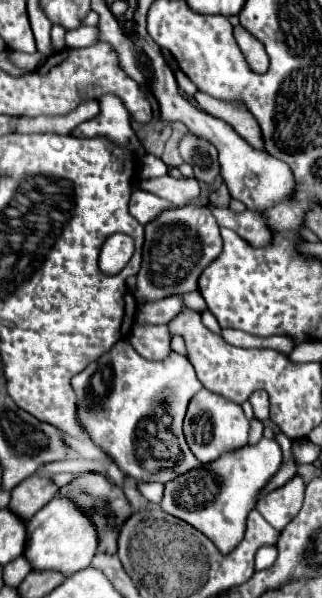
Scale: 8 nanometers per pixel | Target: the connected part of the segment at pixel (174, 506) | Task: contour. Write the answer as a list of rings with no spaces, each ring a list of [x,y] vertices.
[[[261,439],[257,445],[245,445],[239,451],[225,453],[219,461],[207,463],[201,469],[193,469],[191,473],[179,475],[175,481],[165,483],[161,509],[187,521],[207,535],[219,551],[229,553],[243,539],[247,513],[255,507],[259,491],[277,473],[281,461],[281,447],[275,439]]]

